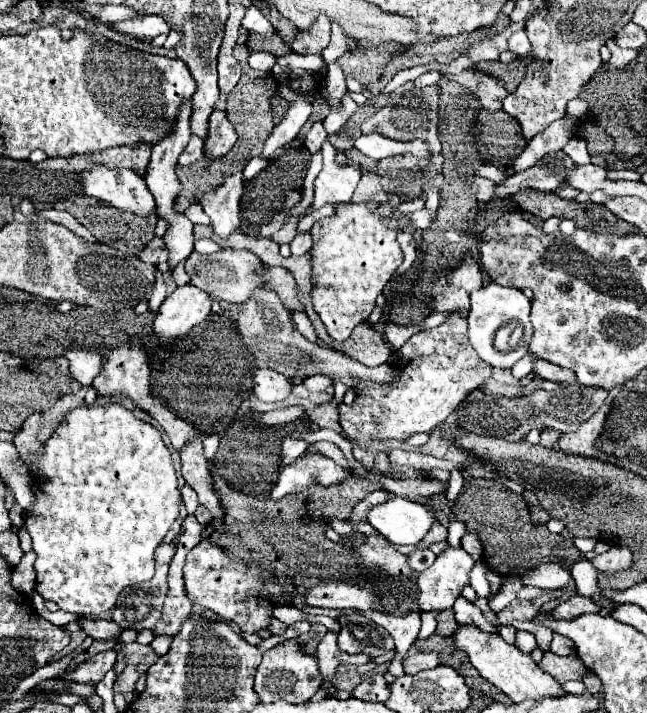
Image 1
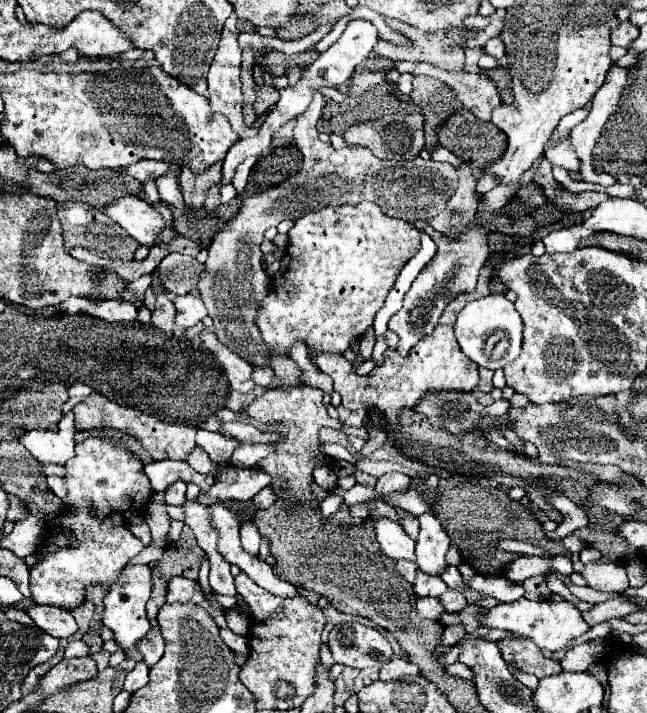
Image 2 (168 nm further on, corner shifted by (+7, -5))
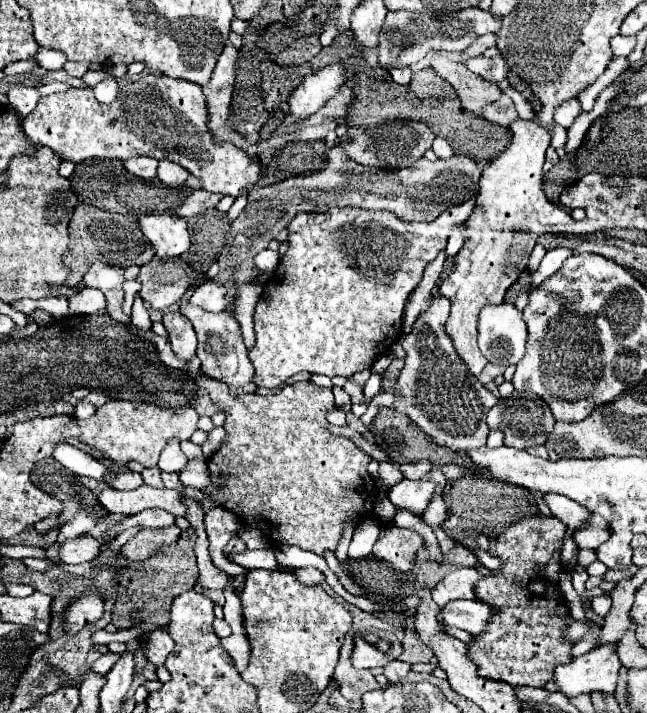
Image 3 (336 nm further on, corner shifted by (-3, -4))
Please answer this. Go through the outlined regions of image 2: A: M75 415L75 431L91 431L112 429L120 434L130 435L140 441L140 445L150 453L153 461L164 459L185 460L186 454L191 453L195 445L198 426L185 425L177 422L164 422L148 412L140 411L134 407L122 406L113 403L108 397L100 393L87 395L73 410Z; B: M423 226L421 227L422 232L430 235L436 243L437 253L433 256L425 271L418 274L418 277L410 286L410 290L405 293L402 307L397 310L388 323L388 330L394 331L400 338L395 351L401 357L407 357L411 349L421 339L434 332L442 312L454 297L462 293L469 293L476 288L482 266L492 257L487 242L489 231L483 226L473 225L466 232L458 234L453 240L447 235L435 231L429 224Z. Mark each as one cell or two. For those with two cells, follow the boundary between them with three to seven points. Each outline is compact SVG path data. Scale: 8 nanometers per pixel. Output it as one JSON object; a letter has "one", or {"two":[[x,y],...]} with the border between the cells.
{"A":"one","B":"one"}

